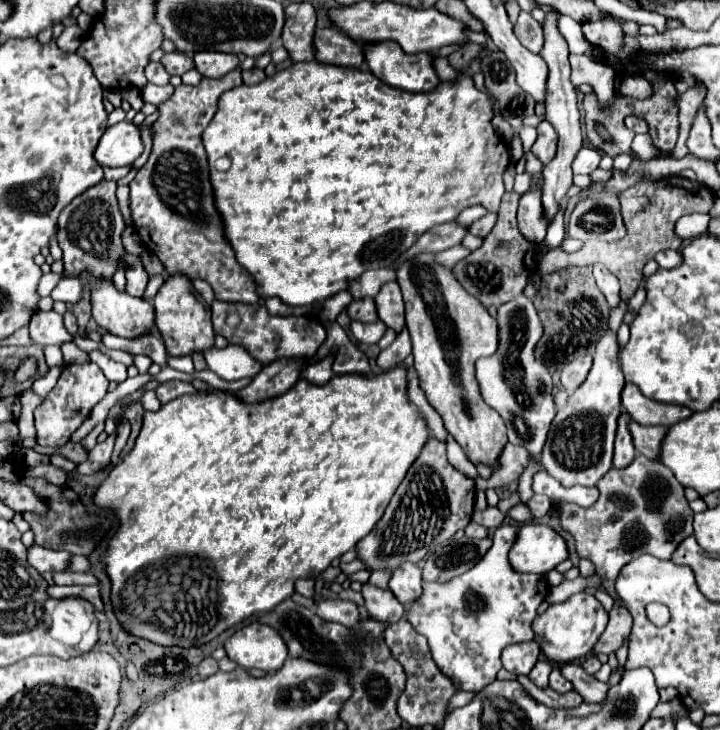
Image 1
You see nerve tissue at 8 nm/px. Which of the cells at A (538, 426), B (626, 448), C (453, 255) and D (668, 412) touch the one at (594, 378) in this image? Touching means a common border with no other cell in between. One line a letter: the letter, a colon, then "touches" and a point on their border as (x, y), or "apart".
A: touches (548, 432)
B: touches (615, 437)
C: apart
D: touches (620, 396)

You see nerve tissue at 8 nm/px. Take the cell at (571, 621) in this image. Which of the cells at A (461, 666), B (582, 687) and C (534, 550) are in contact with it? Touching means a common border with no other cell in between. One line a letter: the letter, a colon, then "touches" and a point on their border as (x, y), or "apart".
A: touches (532, 628)
B: touches (569, 662)
C: apart

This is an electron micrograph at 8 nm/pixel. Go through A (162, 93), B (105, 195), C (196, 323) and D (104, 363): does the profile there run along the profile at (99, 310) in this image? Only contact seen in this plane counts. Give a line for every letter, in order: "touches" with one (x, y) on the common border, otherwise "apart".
A: apart
B: touches (94, 274)
C: touches (154, 315)
D: apart

